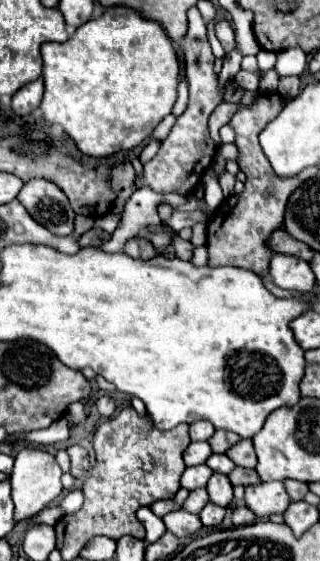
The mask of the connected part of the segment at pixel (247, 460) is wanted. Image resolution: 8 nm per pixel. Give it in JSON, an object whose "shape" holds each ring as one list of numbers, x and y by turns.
{"shape":[[240,440,238,444,234,444,232,448,226,450,226,456,242,468,254,468,256,466,256,454,254,454,254,446,252,440]]}

